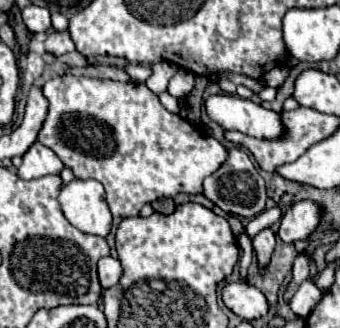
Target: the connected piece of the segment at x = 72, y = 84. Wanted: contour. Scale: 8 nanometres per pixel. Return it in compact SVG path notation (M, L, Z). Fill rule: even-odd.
M61 75L43 85L43 95L49 101L49 113L37 139L45 147L53 149L59 159L73 169L77 179L97 179L103 183L113 217L139 215L141 207L145 203L153 203L157 197L201 193L203 179L215 173L227 159L227 149L215 137L207 135L203 129L191 125L179 115L169 113L161 105L159 97L145 85Z

